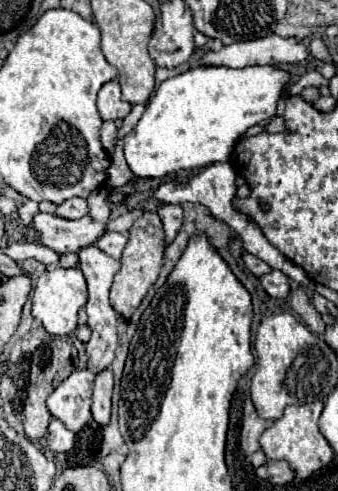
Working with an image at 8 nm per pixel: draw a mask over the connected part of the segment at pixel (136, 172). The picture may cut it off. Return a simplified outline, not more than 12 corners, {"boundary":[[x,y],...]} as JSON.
{"boundary":[[199,66],[123,138],[133,176],[227,162],[289,74]]}

